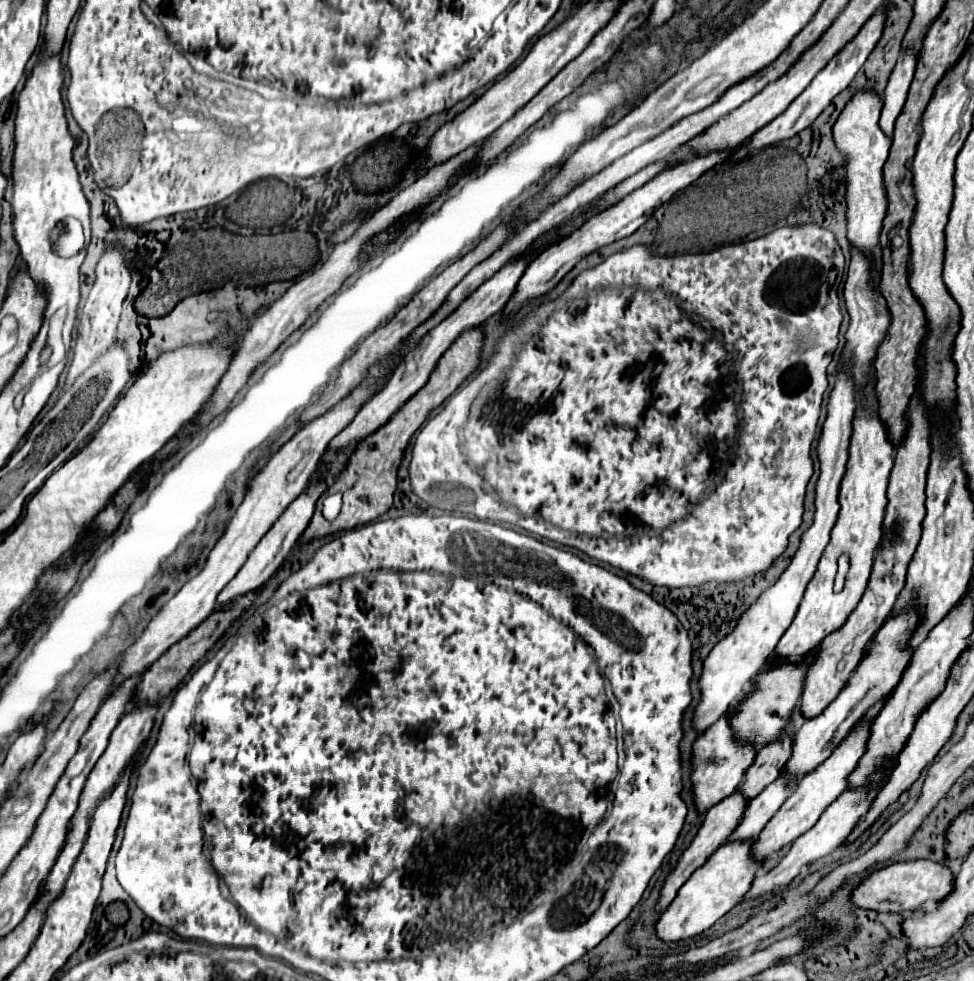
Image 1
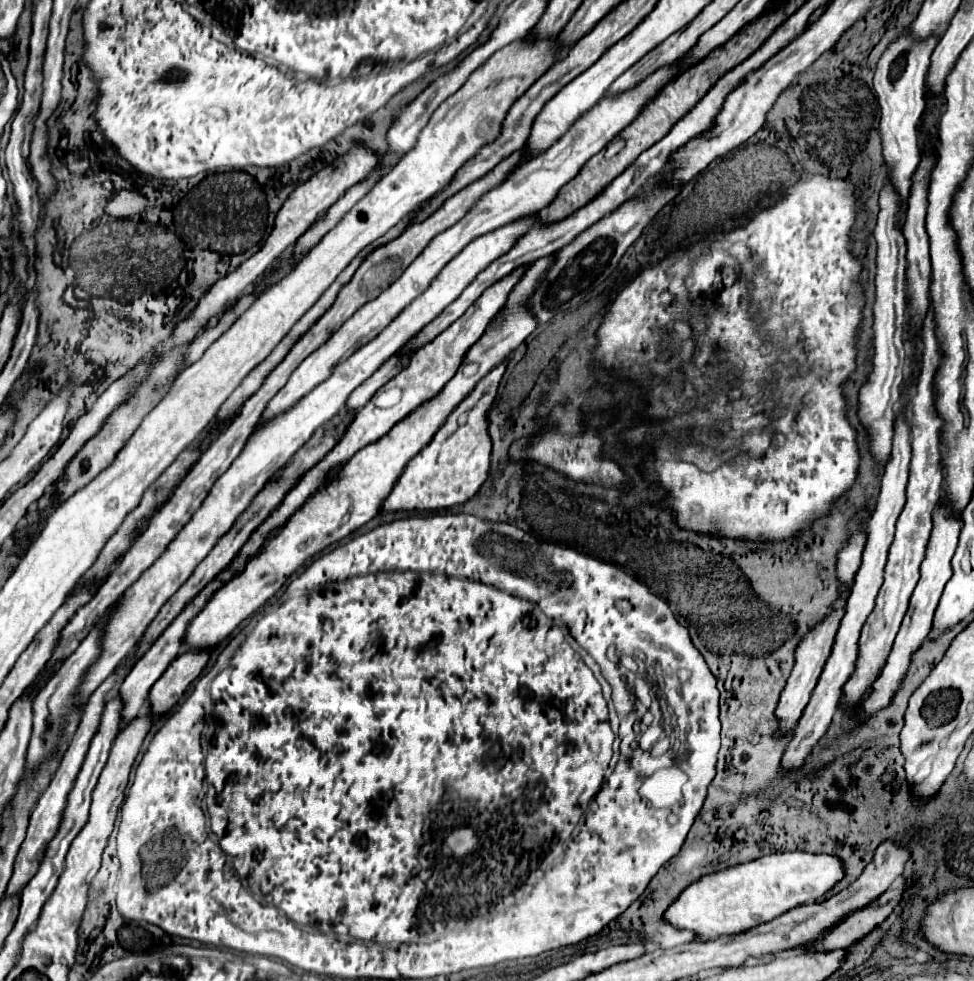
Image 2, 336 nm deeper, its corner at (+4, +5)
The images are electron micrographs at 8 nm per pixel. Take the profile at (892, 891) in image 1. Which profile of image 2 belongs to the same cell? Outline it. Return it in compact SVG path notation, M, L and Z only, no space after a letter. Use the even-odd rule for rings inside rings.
M807 851L767 855L757 861L707 875L689 885L665 911L665 921L679 929L695 931L701 941L721 935L735 935L767 923L783 915L785 911L791 911L793 907L817 901L843 877L845 865L843 859L837 855Z

